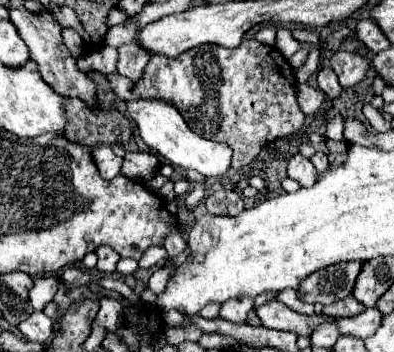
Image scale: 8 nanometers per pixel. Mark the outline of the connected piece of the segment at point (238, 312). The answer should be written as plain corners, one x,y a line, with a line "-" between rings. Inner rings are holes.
242,297
242,299
228,299
220,307
220,317
232,323
246,323
248,311
254,307
252,297

